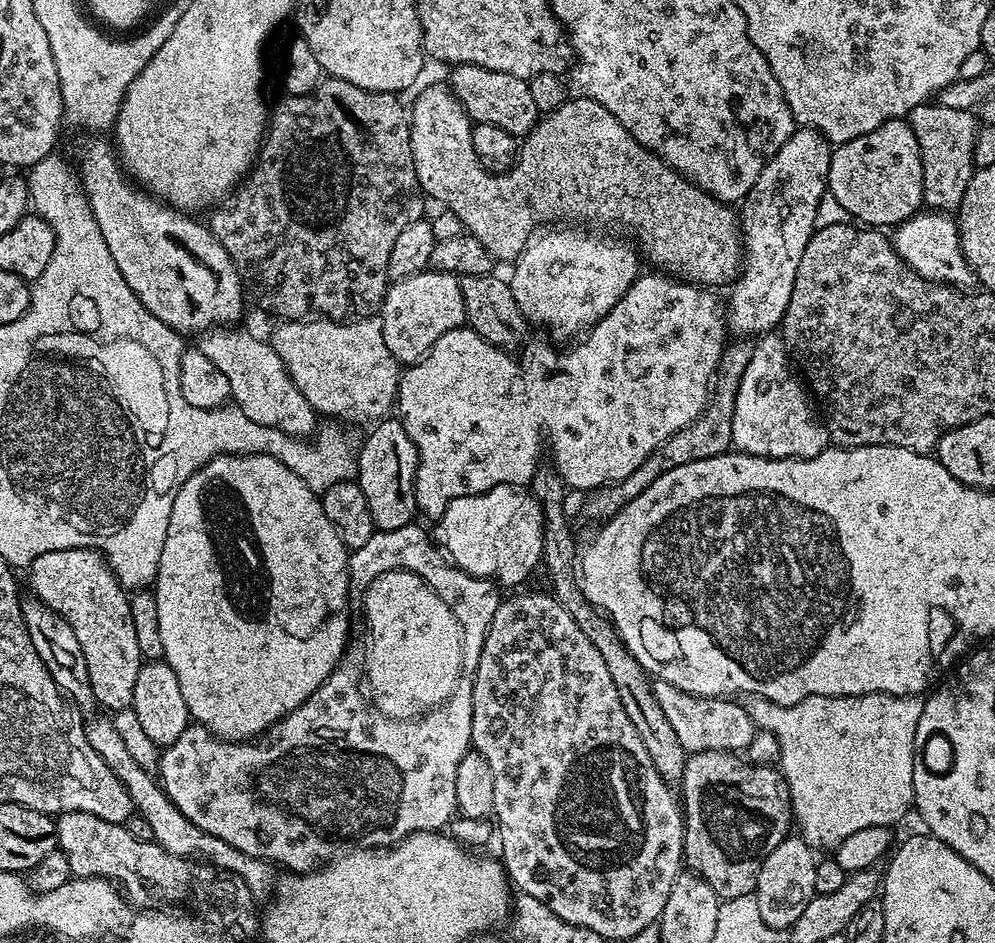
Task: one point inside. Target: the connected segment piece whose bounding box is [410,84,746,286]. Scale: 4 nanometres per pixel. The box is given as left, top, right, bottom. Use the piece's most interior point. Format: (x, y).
(579, 160)

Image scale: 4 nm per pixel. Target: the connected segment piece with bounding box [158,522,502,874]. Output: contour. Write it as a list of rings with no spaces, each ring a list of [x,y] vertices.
[[[413,522],[393,532],[377,530],[366,546],[355,549],[349,555],[351,587],[364,588],[364,624],[368,627],[368,637],[364,640],[362,650],[341,657],[336,668],[322,686],[314,690],[310,698],[306,698],[306,702],[247,742],[222,740],[201,724],[192,722],[186,730],[182,730],[174,743],[161,751],[158,779],[164,793],[183,816],[190,818],[190,822],[197,824],[206,834],[222,838],[222,842],[234,846],[242,854],[257,856],[269,862],[277,860],[288,867],[285,869],[289,873],[303,874],[319,869],[322,862],[329,859],[328,840],[353,840],[356,846],[387,850],[414,832],[440,832],[447,829],[444,827],[451,822],[452,816],[457,815],[455,783],[458,782],[458,762],[462,762],[472,742],[472,677],[476,674],[484,639],[494,618],[494,610],[498,610],[500,605],[502,592],[491,579],[477,578],[449,562],[437,541],[431,536],[432,541],[427,530],[418,525]]]

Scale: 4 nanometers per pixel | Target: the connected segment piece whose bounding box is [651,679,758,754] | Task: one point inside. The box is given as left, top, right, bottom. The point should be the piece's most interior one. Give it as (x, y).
(701, 725)

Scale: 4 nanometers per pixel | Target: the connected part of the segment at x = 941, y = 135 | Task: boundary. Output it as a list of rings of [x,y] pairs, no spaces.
[[[929,102],[910,110],[906,119],[918,140],[920,156],[928,158],[926,172],[922,172],[924,204],[937,212],[955,213],[966,194],[966,186],[970,186],[972,173],[977,169],[974,158],[977,117],[969,110],[950,110],[950,106]]]

